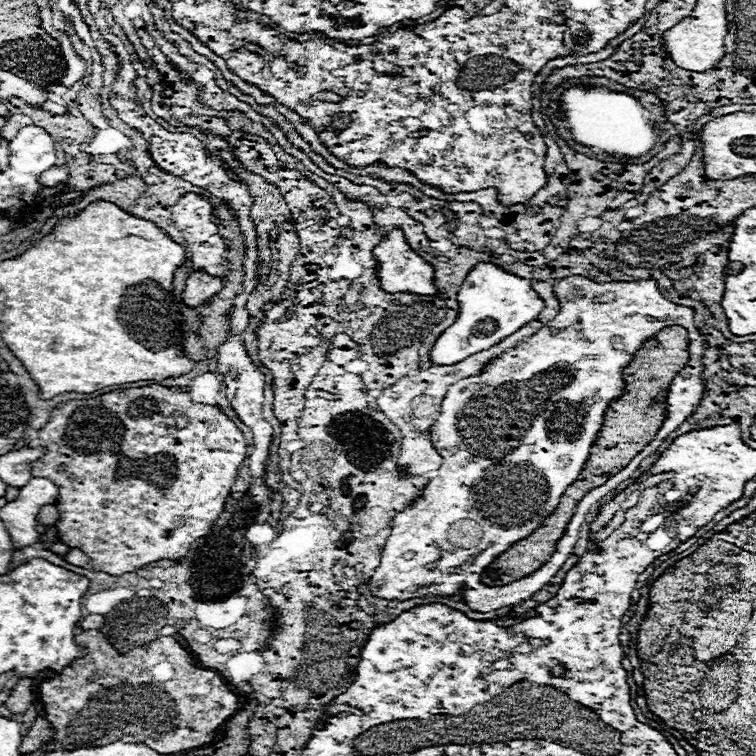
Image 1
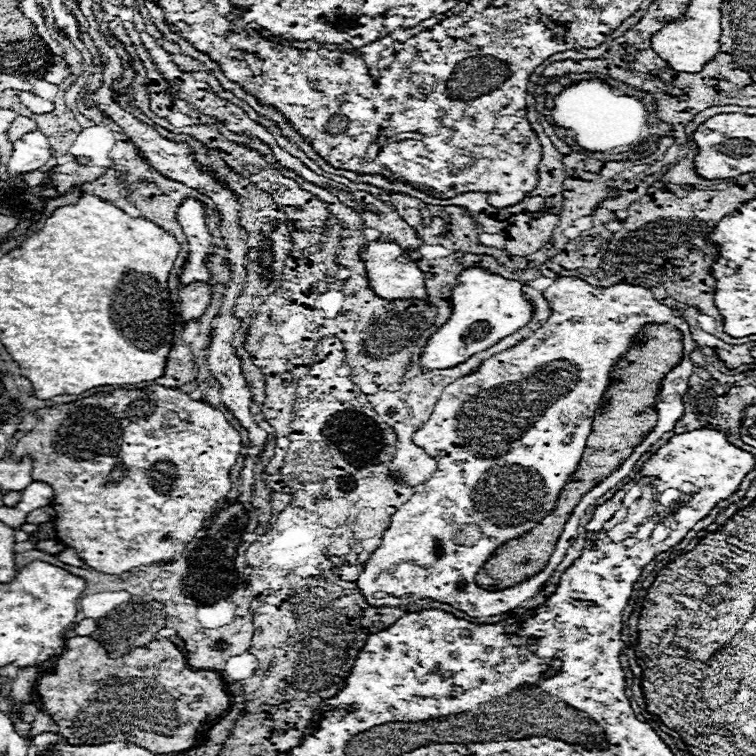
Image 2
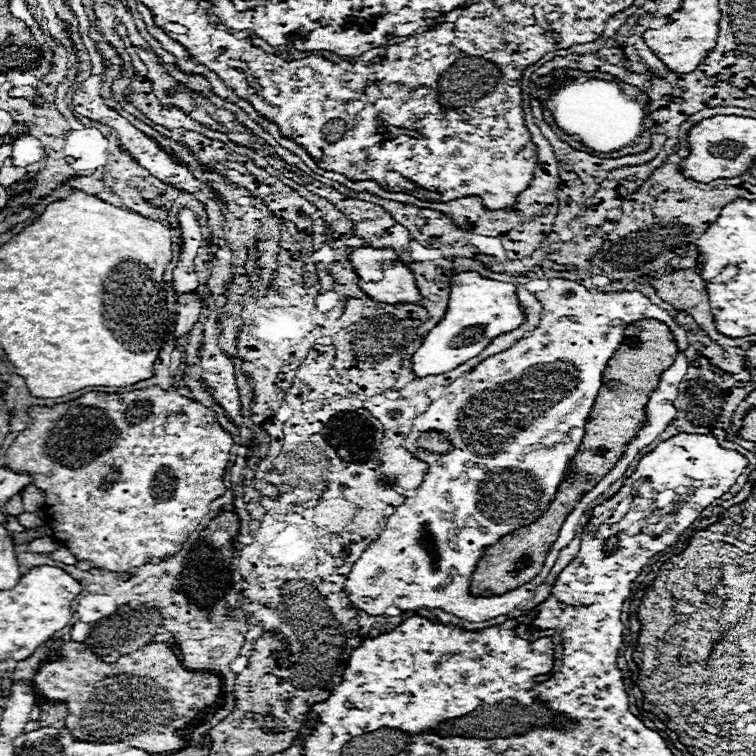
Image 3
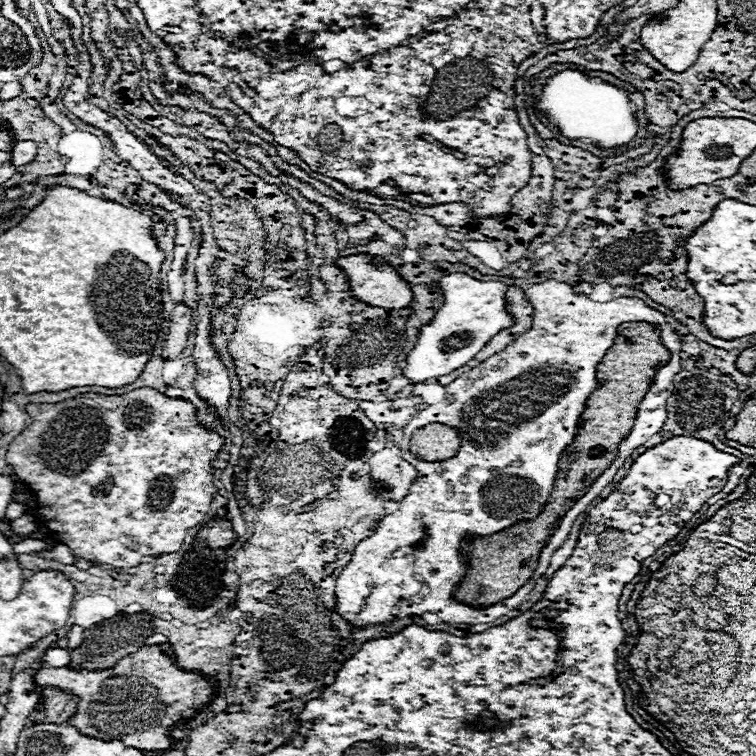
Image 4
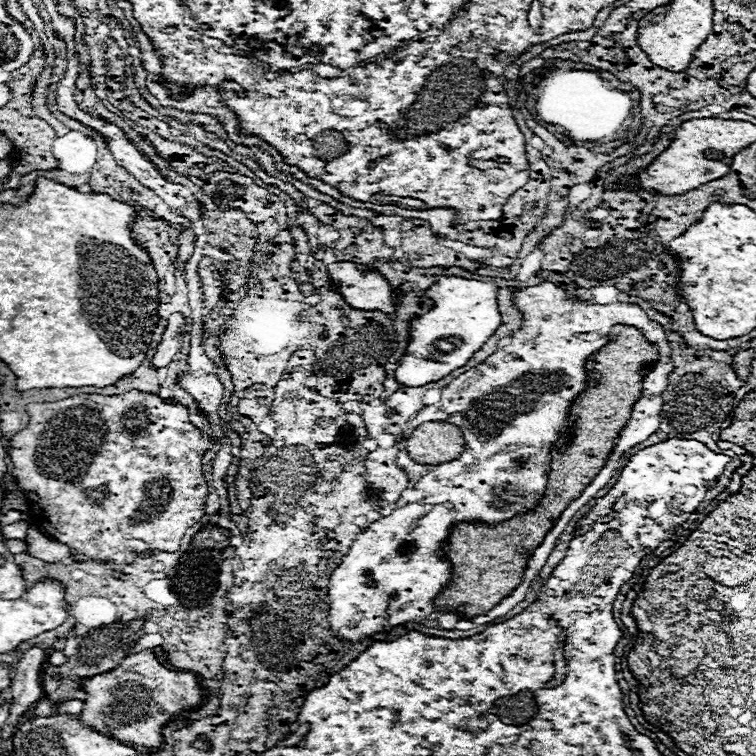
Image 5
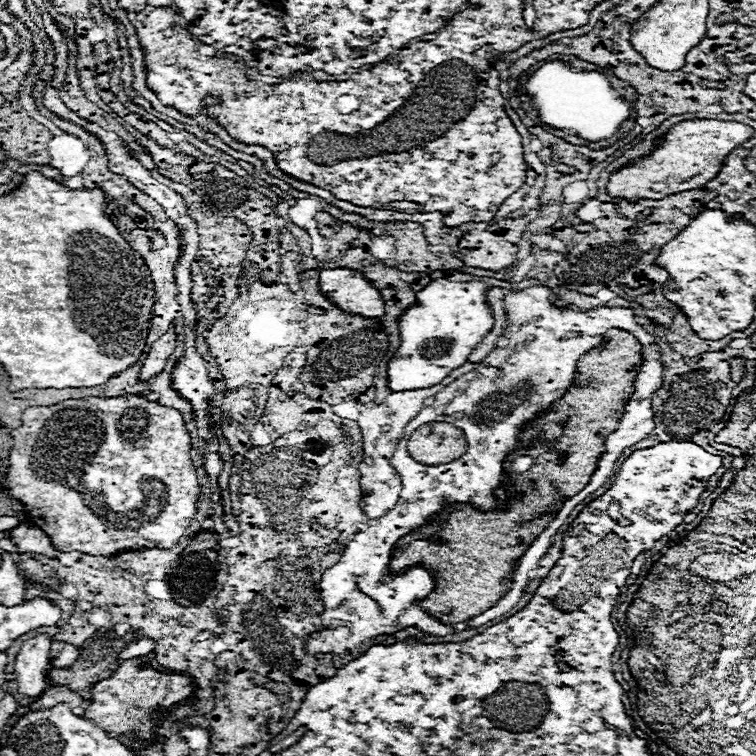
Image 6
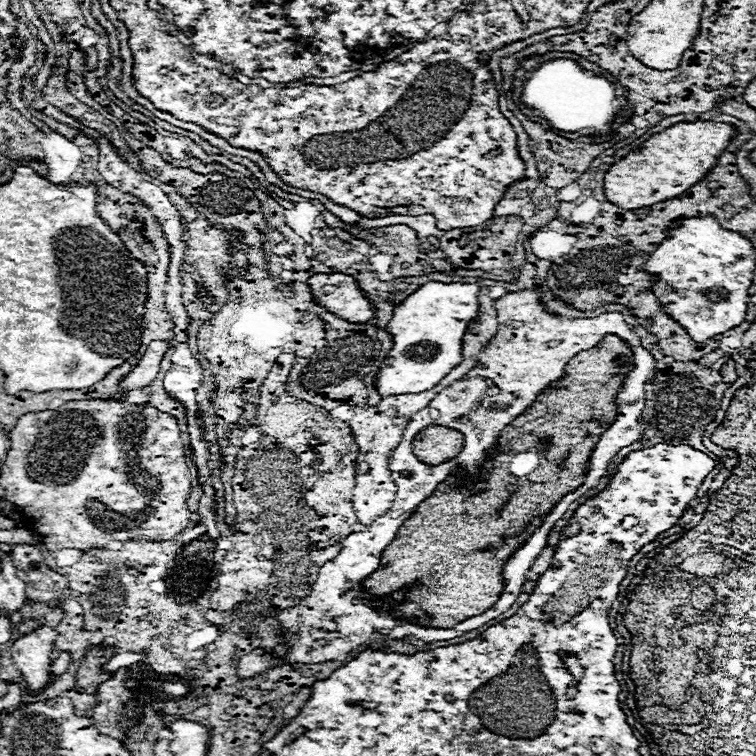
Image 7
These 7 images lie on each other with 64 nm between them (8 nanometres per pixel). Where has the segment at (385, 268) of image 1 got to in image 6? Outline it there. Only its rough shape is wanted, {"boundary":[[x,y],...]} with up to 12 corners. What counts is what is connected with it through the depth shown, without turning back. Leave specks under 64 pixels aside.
{"boundary":[[320,272],[340,310],[384,316],[382,294],[362,272]]}

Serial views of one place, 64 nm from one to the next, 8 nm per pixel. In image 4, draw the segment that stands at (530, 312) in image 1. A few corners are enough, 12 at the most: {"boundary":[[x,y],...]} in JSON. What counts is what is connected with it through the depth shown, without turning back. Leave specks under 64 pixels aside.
{"boundary":[[464,272],[420,330],[404,376],[424,382],[472,360],[514,326],[506,284]]}

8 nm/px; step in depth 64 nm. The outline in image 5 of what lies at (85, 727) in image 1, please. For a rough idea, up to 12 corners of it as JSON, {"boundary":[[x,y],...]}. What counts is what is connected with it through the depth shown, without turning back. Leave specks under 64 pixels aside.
{"boundary":[[154,650],[82,678],[78,722],[160,748],[206,700],[200,678]]}

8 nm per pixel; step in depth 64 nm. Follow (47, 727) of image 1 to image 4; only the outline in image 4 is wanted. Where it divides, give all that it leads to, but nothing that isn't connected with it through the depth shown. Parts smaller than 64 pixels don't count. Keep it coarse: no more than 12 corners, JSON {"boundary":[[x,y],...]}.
{"boundary":[[44,688],[42,722],[62,724],[76,712],[76,698]]}

